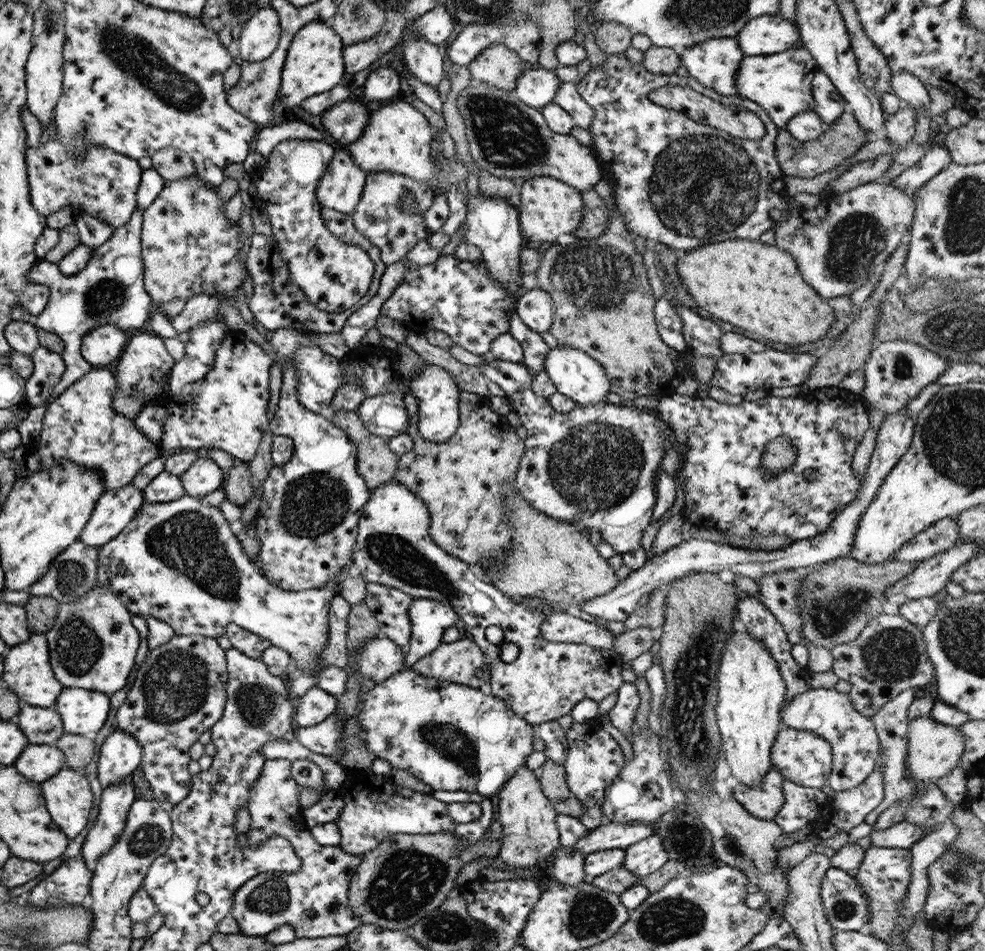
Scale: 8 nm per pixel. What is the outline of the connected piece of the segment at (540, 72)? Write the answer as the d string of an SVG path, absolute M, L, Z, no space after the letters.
M526 66L515 80L513 94L523 104L534 109L541 108L551 103L559 88L559 82L554 69Z

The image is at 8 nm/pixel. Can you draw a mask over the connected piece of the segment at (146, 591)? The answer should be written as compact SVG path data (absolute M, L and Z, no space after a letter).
M184 495L165 503L144 501L121 532L98 547L97 579L117 595L131 616L155 617L168 624L174 635L195 634L217 639L224 635L228 624L236 624L285 650L301 672L303 668L313 669L327 645L329 602L339 593L341 580L327 579L325 585L307 590L279 589L261 576L259 568L243 552L234 532L235 528L225 521L219 508L203 503L199 497Z

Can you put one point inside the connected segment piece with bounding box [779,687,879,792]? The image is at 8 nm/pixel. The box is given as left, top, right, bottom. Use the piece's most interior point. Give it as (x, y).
(827, 713)

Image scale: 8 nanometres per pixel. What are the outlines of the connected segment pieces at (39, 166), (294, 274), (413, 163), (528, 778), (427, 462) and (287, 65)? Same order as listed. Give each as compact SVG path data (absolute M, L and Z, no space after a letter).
M57 136L37 147L27 147L28 196L31 206L43 217L63 207L73 207L76 215L87 211L111 227L123 226L137 207L135 194L142 170L137 161L108 150L90 147L79 160L69 157Z
M301 138L282 140L274 146L263 167L257 171L253 195L253 199L261 204L263 212L268 216L271 232L277 242L277 252L285 262L289 280L297 288L301 288L309 304L325 312L341 312L352 307L365 294L373 273L373 261L369 259L369 255L358 246L347 244L333 236L323 225L323 219L319 215L320 206L315 199L315 188L334 153L335 150L323 141Z
M386 101L374 106L369 122L361 135L348 144L347 152L367 174L369 171L387 171L425 181L431 188L435 186L435 172L430 160L432 128L427 119L407 101Z
M521 764L513 772L513 776L503 784L503 788L499 788L496 795L497 820L502 829L496 857L509 871L515 869L533 871L534 865L559 846L558 833L555 829L557 812L553 810L552 802L545 798L538 782L538 775L529 770L527 764Z
M461 391L458 395L458 426L455 433L445 442L429 442L417 431L417 400L405 394L402 402L408 415L406 434L411 437L412 447L398 456L393 480L419 498L429 511L429 536L443 552L469 564L481 577L487 575L487 568L496 562L507 548L511 548L513 529L507 523L503 511L504 494L514 488L514 476L523 455L523 440L517 437L513 428L503 416L491 411L488 397Z
M311 22L301 26L293 35L287 48L275 102L283 104L286 110L289 110L291 107L299 105L305 98L327 92L339 84L344 73L343 46L339 36L335 34L328 22Z

